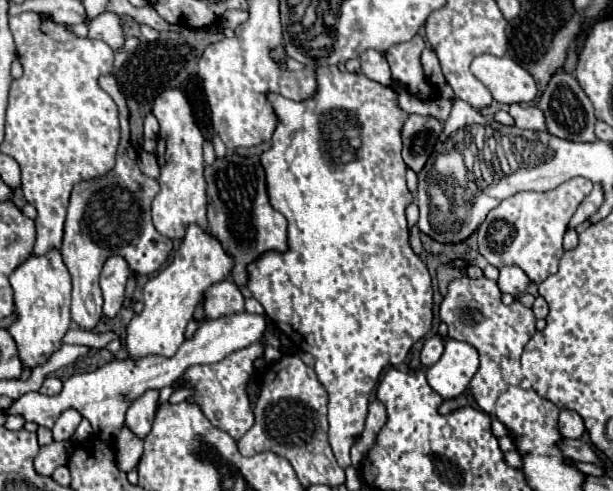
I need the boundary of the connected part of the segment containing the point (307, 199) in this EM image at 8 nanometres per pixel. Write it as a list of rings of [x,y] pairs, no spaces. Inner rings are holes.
[[[337,65],[331,67],[319,67],[317,69],[317,83],[319,89],[315,93],[313,99],[307,101],[289,101],[281,95],[269,95],[271,105],[279,117],[279,125],[273,133],[273,145],[269,151],[265,151],[261,155],[261,163],[267,171],[267,189],[269,189],[269,199],[271,205],[283,213],[289,221],[289,249],[279,255],[275,251],[269,251],[267,255],[263,255],[263,259],[251,263],[249,267],[249,285],[247,289],[253,293],[253,297],[263,305],[267,317],[275,323],[275,327],[285,333],[293,345],[297,345],[301,351],[309,351],[315,357],[315,373],[317,379],[321,381],[321,385],[325,387],[325,391],[329,393],[329,445],[333,449],[333,455],[339,463],[339,467],[347,469],[351,465],[349,459],[349,449],[355,443],[355,437],[361,435],[363,425],[365,425],[365,417],[367,417],[367,405],[369,405],[369,395],[375,389],[379,375],[385,367],[397,367],[399,363],[405,361],[409,349],[413,347],[413,343],[417,343],[421,337],[427,335],[427,331],[431,329],[431,321],[433,321],[433,289],[431,289],[431,277],[427,267],[421,263],[421,259],[413,253],[413,249],[409,247],[409,231],[407,231],[407,219],[405,219],[405,207],[413,201],[413,195],[409,193],[407,185],[405,185],[405,163],[401,159],[401,139],[399,139],[399,127],[403,125],[403,119],[407,119],[407,113],[401,111],[397,107],[397,95],[391,87],[385,87],[381,83],[375,83],[371,79],[367,79],[363,73],[349,73],[349,71],[339,71]],[[333,109],[339,109],[343,113],[347,113],[349,117],[355,117],[357,127],[359,127],[359,139],[361,145],[355,153],[355,159],[349,163],[335,163],[331,159],[331,155],[325,149],[325,139],[323,139],[323,131],[321,131],[321,117]]]

